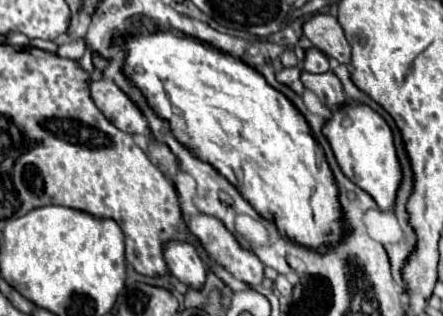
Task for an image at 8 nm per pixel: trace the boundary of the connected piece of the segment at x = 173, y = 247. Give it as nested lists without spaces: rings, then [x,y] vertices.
[[[170,242],[164,248],[164,258],[170,268],[170,274],[176,276],[182,284],[194,290],[202,290],[206,284],[206,266],[202,264],[198,252],[192,244]]]

